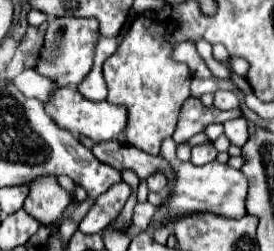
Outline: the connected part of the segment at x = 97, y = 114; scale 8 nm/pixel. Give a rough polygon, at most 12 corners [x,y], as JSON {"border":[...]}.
{"border":[[75,88],[47,100],[51,118],[95,144],[121,140],[121,104],[85,100]]}

